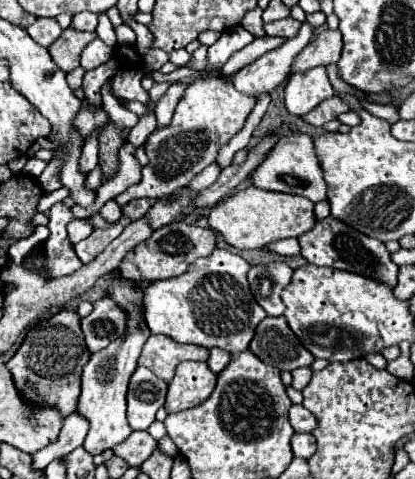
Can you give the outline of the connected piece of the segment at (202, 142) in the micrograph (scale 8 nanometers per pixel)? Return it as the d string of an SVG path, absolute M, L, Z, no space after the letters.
M219 77L191 83L183 93L171 123L153 131L147 137L145 153L149 157L149 163L141 171L141 181L117 195L117 203L125 205L137 197L159 199L163 195L179 191L181 187L187 187L195 175L199 175L207 165L217 161L219 149L243 129L245 119L253 107L255 99L235 91L233 85L223 83Z

